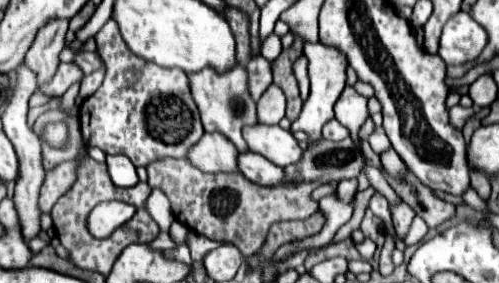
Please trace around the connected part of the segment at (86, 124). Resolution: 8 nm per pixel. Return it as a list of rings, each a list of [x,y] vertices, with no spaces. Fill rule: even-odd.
[[[113,19],[101,27],[95,41],[97,51],[107,65],[107,75],[99,91],[89,97],[89,103],[85,99],[79,107],[81,149],[77,157],[59,163],[45,175],[39,195],[41,213],[49,213],[57,199],[73,187],[77,169],[87,157],[89,147],[99,147],[107,155],[127,155],[135,167],[147,167],[157,159],[185,157],[185,151],[189,151],[189,147],[205,133],[199,121],[199,109],[191,97],[189,77],[181,69],[155,67],[155,63],[133,55],[121,39],[121,31]]]

